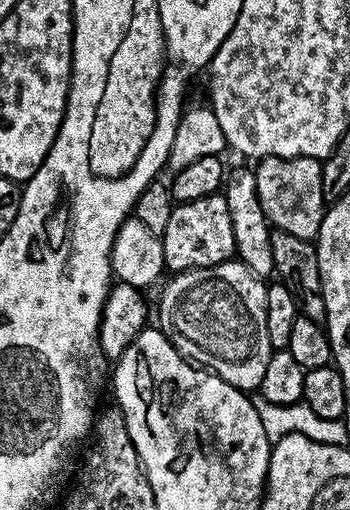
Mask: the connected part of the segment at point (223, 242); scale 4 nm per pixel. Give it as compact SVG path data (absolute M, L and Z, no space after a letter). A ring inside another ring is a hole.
M222 194L198 198L194 202L185 204L177 203L170 214L170 222L166 225L163 234L164 252L165 252L165 269L169 273L185 272L191 268L205 268L221 264L227 260L233 259L236 251L234 242L234 226L230 222L230 210L226 206L226 198Z

